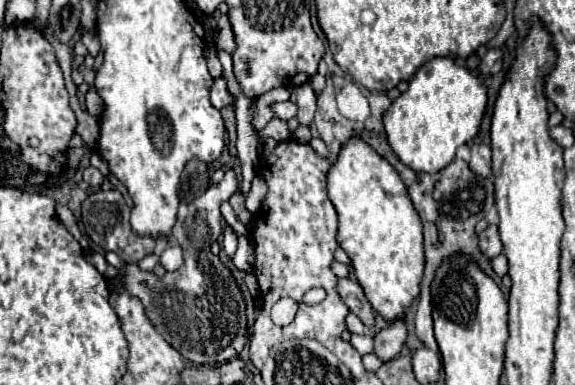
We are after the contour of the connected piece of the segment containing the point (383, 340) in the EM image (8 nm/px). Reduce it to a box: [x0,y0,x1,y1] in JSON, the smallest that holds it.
[375,319,407,361]

